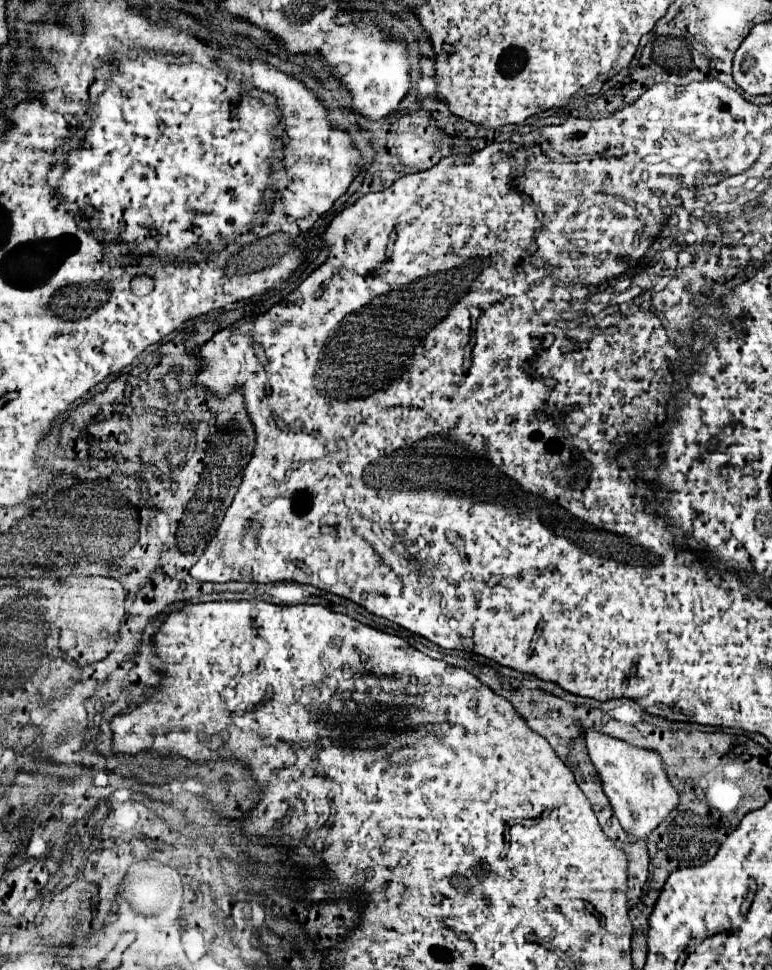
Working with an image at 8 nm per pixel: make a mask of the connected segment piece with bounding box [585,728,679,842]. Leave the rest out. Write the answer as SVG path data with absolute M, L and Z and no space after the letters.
M595 728L587 730L585 742L587 742L589 758L599 772L603 792L609 798L623 830L627 830L627 834L633 836L633 842L647 840L649 834L679 804L679 790L673 788L673 784L665 772L663 756L657 750L647 750L647 748L641 748L635 744L627 744L625 740L607 736L603 732L597 732Z

